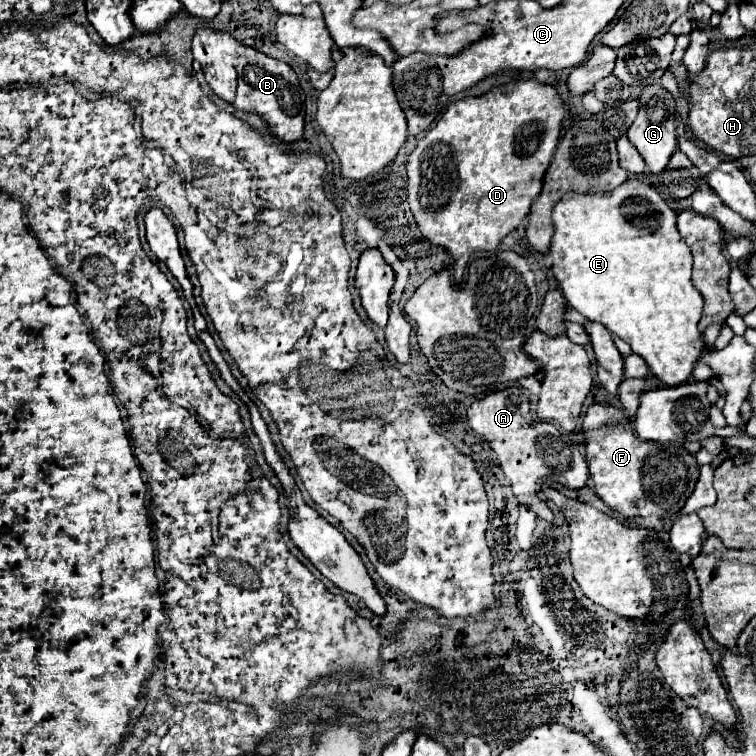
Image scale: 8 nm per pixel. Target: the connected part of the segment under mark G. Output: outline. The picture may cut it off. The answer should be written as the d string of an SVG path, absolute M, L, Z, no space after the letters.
M657 82L657 84L651 84L649 88L645 88L641 94L639 94L639 100L641 100L641 108L639 108L639 114L635 118L635 122L631 124L627 136L629 140L633 142L633 146L639 150L639 154L643 156L645 164L647 164L647 170L651 174L661 174L673 152L677 150L677 120L675 120L675 102L673 102L673 96Z

